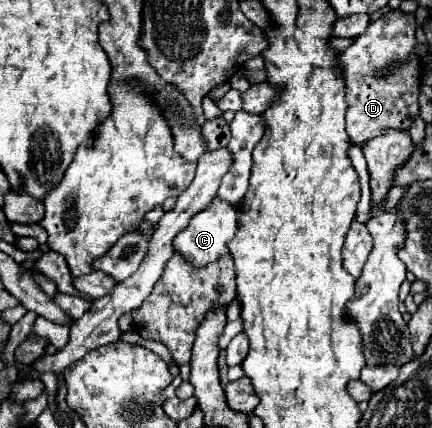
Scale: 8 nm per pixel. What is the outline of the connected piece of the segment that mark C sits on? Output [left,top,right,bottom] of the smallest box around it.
[174,199,238,267]

